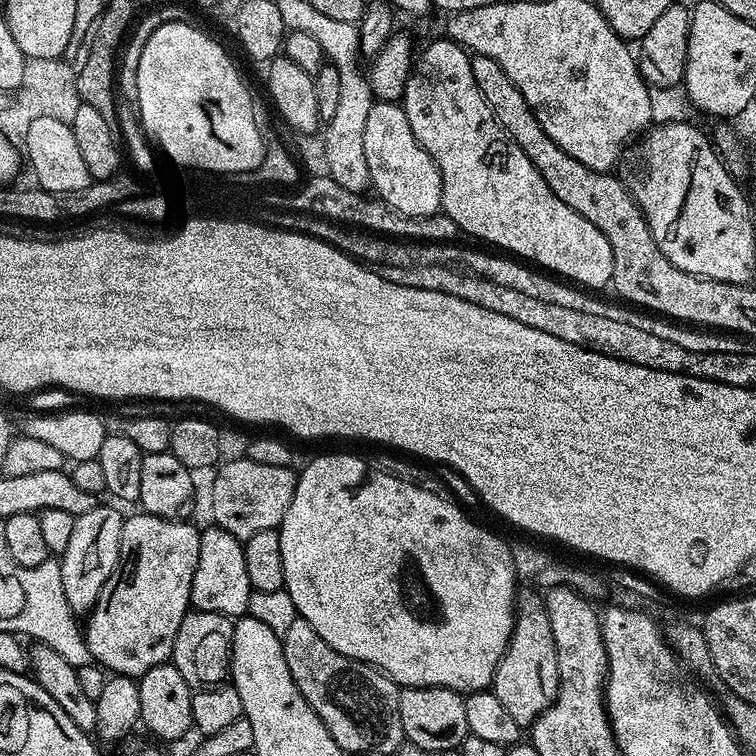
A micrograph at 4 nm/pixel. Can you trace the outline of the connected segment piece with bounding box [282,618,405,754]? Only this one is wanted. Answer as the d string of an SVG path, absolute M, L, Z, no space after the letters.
M297 618L290 622L290 630L282 637L286 666L290 666L290 674L306 702L322 718L322 722L338 742L345 754L352 752L388 752L395 753L398 745L405 743L402 730L402 710L398 710L400 688L395 680L391 680L379 668L354 658L346 658L346 654L338 654L334 646L326 646L322 638L318 638L318 630L310 626L310 622Z

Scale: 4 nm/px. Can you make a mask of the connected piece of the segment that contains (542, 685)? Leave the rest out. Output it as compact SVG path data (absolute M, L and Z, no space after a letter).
M521 591L516 598L516 621L512 637L502 654L492 679L490 690L501 699L514 717L514 722L530 726L556 700L560 675L558 652L554 646L554 630L550 630L552 614L545 597L536 592Z

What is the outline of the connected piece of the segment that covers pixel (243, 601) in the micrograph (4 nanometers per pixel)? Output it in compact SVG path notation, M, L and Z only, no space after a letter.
M205 527L200 534L198 566L194 570L192 583L192 604L203 612L218 612L229 618L239 618L247 613L253 590L250 574L246 574L242 541L225 528Z

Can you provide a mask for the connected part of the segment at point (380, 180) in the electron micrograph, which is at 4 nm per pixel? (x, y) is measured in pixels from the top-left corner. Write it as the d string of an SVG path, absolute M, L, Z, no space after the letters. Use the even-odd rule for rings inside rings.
M391 100L373 103L366 118L365 131L366 163L370 165L371 187L394 210L411 216L429 216L441 211L442 178L434 158L426 154L422 142L414 138L410 130L410 118L406 118L403 107Z

